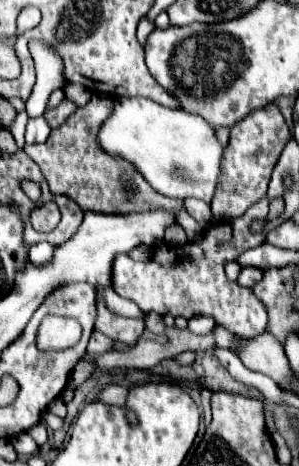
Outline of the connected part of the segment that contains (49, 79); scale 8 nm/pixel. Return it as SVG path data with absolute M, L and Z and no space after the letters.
M31 41L31 55L37 69L37 83L33 87L31 97L27 99L27 113L29 117L39 117L45 113L49 95L55 89L65 87L67 81L63 81L63 61L59 61L59 55L51 53L47 45Z

